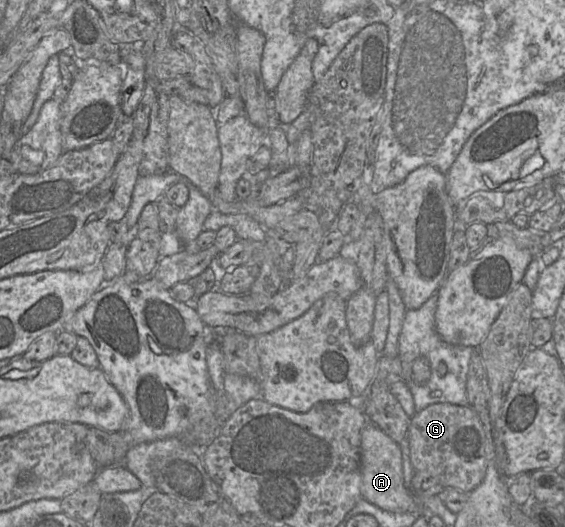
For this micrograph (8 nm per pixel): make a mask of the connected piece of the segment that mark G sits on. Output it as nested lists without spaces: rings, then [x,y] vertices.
[[[431,404],[410,417],[407,440],[416,471],[426,471],[445,488],[472,492],[484,479],[493,445],[487,439],[479,414],[471,406]]]

